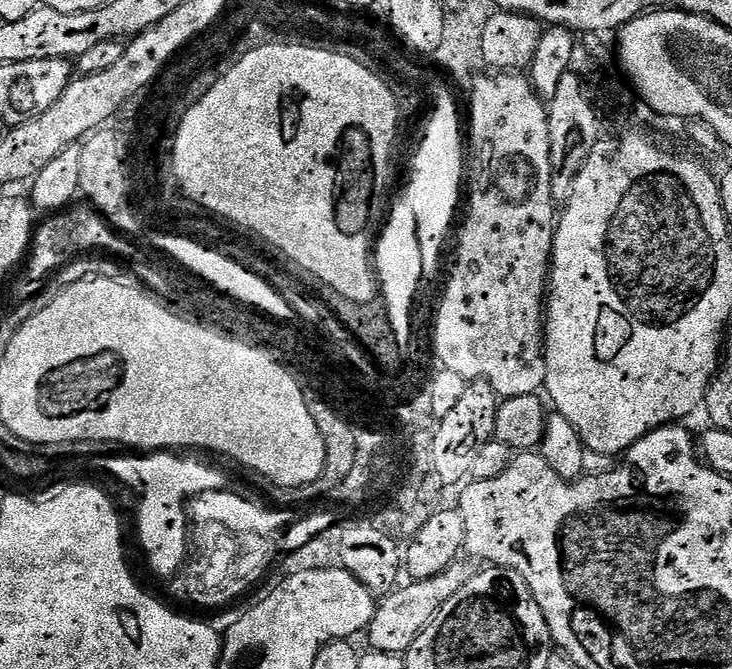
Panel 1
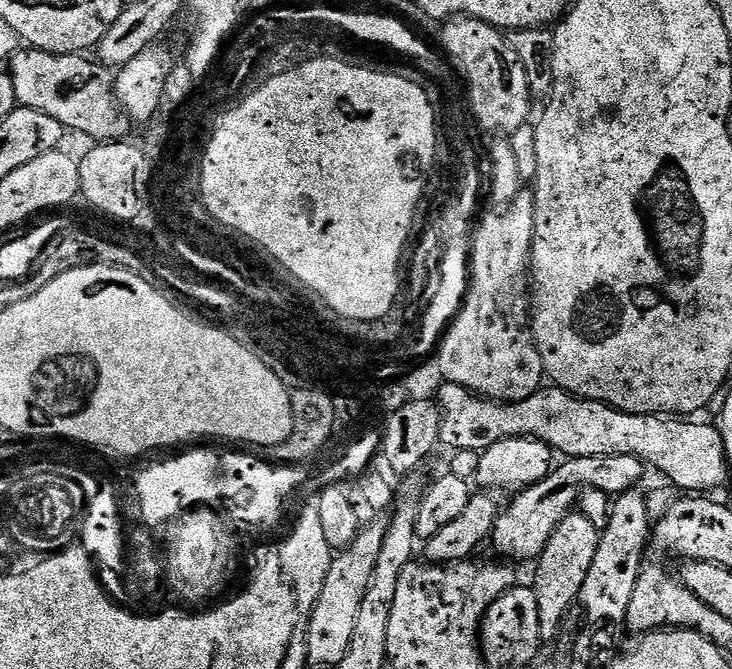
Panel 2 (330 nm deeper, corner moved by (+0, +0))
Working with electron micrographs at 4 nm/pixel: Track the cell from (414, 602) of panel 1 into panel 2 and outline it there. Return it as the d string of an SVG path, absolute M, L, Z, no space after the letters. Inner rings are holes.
M590 454L590 458L574 456L564 458L553 467L542 482L530 485L513 495L512 505L507 505L492 529L490 544L509 561L535 561L542 554L546 542L550 542L550 534L571 516L577 507L580 491L585 486L604 491L609 498L620 496L623 492L631 492L646 473L646 466L638 458L630 454Z

